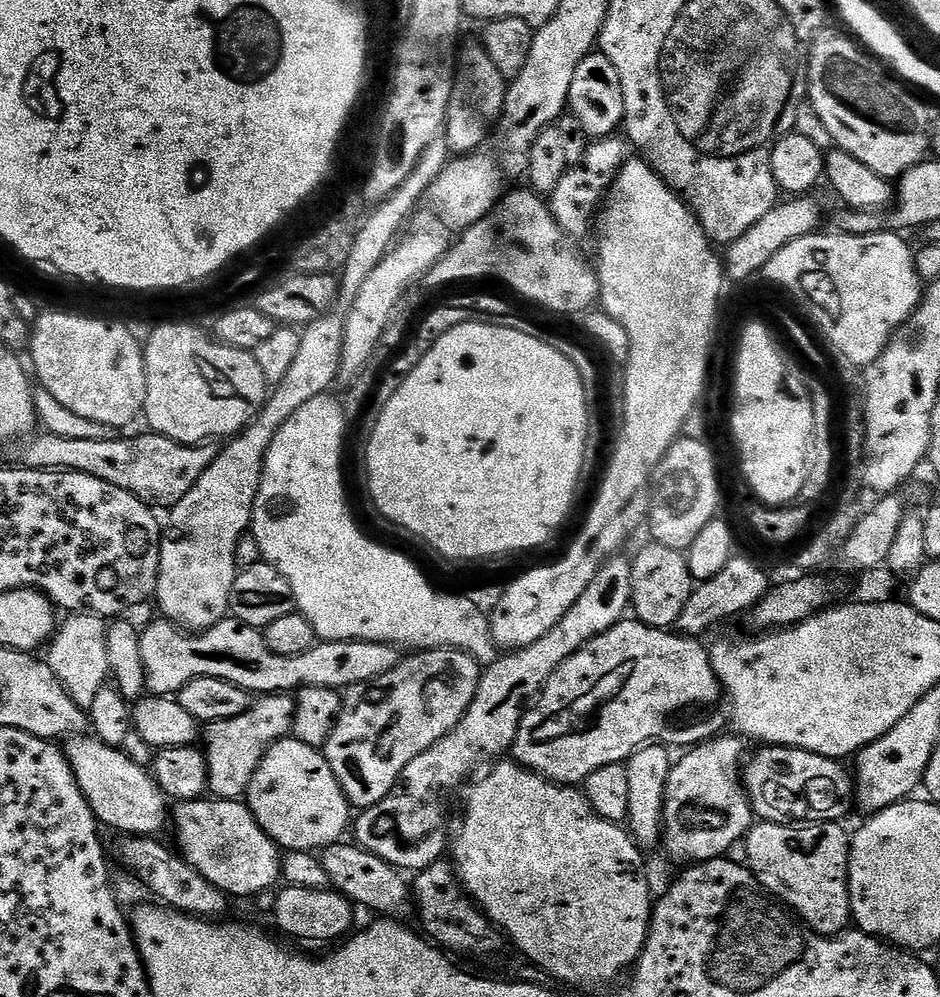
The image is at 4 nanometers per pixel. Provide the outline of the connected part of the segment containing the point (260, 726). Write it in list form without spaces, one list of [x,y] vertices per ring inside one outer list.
[[[264,694],[238,718],[207,725],[202,732],[202,751],[208,763],[208,792],[217,800],[240,800],[247,793],[250,778],[272,744],[292,731],[296,701],[288,694]]]

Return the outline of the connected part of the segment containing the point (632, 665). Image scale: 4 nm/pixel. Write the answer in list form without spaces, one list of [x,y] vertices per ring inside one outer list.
[[[625,618],[610,630],[603,632],[598,638],[586,642],[586,646],[582,646],[582,650],[570,654],[570,658],[566,658],[566,662],[562,662],[562,666],[558,666],[558,670],[554,670],[554,674],[550,674],[550,678],[540,690],[540,695],[536,697],[531,707],[525,711],[518,726],[516,741],[512,743],[510,749],[515,763],[521,764],[532,772],[537,772],[538,775],[551,780],[553,784],[580,786],[583,785],[590,774],[594,774],[594,770],[602,770],[602,766],[610,766],[611,764],[624,764],[640,748],[644,748],[650,743],[655,742],[665,746],[677,744],[680,750],[687,750],[704,743],[705,740],[711,740],[713,736],[721,735],[726,728],[726,712],[725,709],[724,712],[720,709],[722,685],[712,669],[712,659],[708,657],[708,648],[705,645],[700,645],[700,643],[699,639],[677,634],[672,630],[651,628],[635,618]]]

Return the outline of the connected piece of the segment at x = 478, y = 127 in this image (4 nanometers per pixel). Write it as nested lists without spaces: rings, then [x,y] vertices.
[[[483,43],[468,44],[459,49],[456,57],[456,81],[452,84],[450,106],[442,133],[453,153],[467,154],[475,152],[483,144],[496,121],[504,113],[504,99],[508,93],[508,84],[504,75],[494,66],[494,58],[486,54]]]

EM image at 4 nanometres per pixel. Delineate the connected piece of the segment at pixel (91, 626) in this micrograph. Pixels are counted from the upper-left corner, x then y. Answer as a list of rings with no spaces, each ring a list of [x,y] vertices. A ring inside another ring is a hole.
[[[86,611],[69,615],[67,619],[65,624],[63,621],[57,627],[55,636],[47,645],[46,659],[67,692],[77,701],[87,702],[95,698],[98,690],[106,687],[110,680],[106,658],[108,624],[105,617]]]

